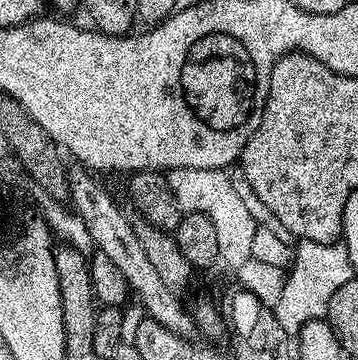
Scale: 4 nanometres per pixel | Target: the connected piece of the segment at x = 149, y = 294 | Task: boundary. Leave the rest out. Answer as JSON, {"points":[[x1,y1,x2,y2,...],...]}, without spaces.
{"points":[[74,167,68,170,69,203,75,215,83,224,87,237,98,246,98,252,110,258,123,277,130,290,137,295,138,304,146,311,146,316,163,325,169,332,191,339,196,336,196,323,190,312,182,308,184,296,174,288,174,282,159,274,150,262,142,244,139,242,132,220,128,220,106,189,88,170]]}

